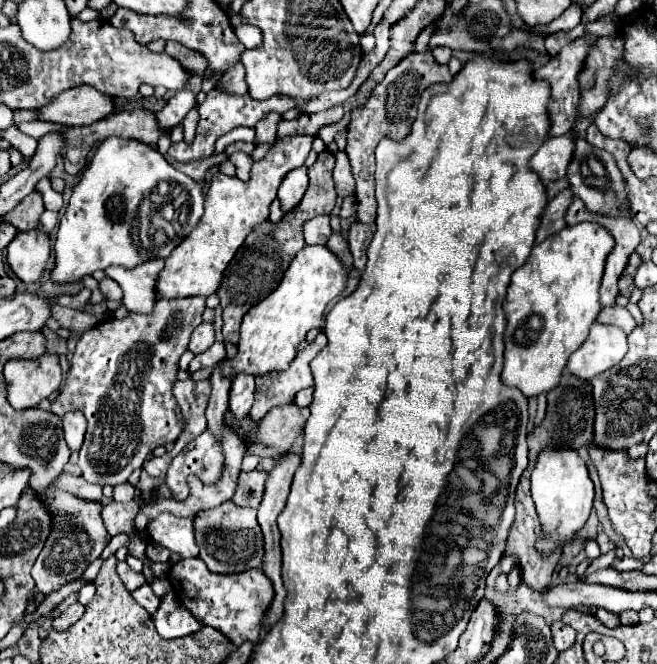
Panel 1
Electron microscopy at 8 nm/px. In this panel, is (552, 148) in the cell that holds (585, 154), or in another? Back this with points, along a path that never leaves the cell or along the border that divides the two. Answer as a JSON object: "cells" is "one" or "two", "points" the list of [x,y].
{"cells":"two","points":[[566,178],[567,167],[571,162],[572,152],[574,149],[575,137],[578,135]]}

